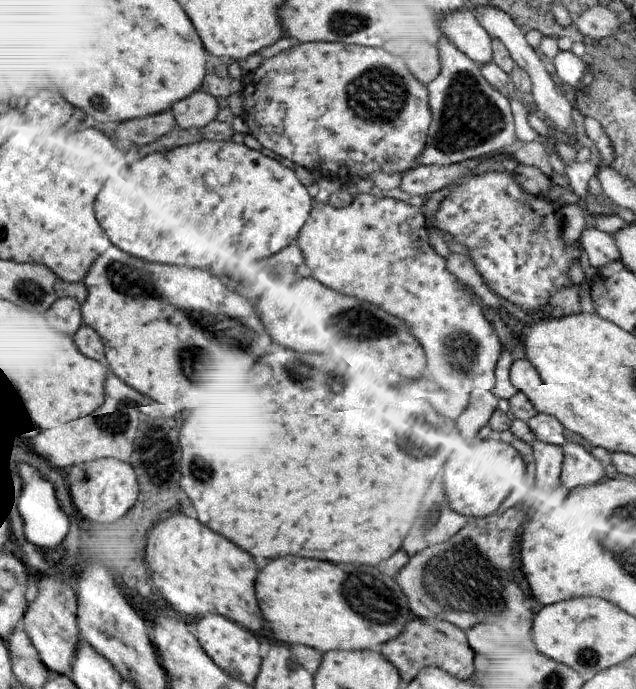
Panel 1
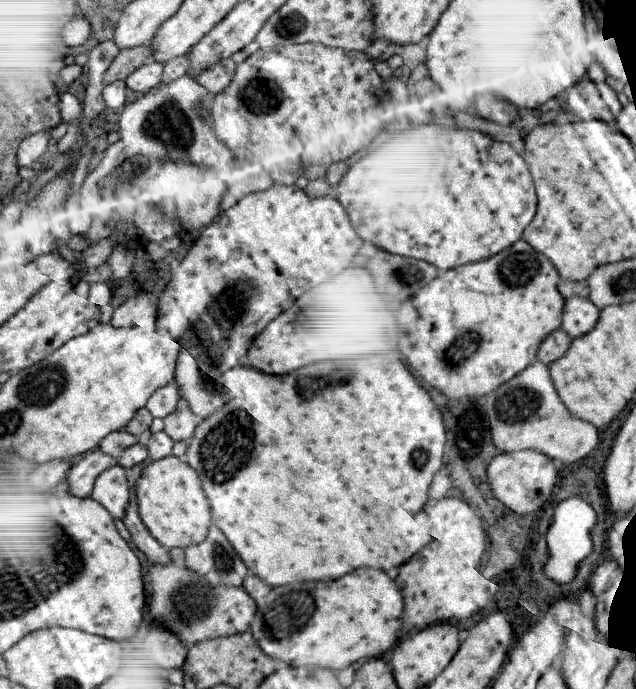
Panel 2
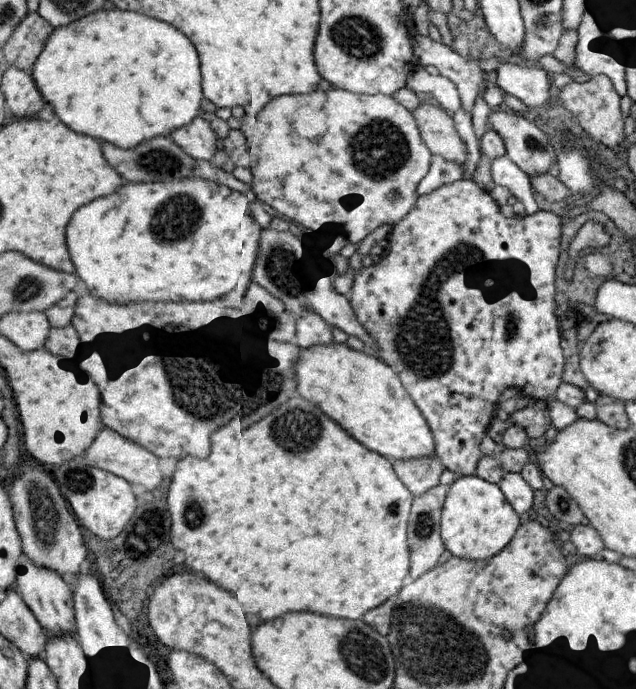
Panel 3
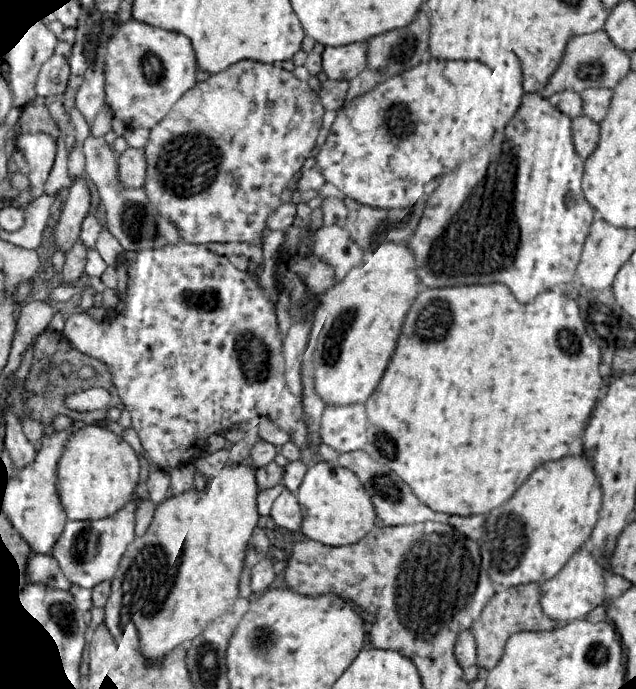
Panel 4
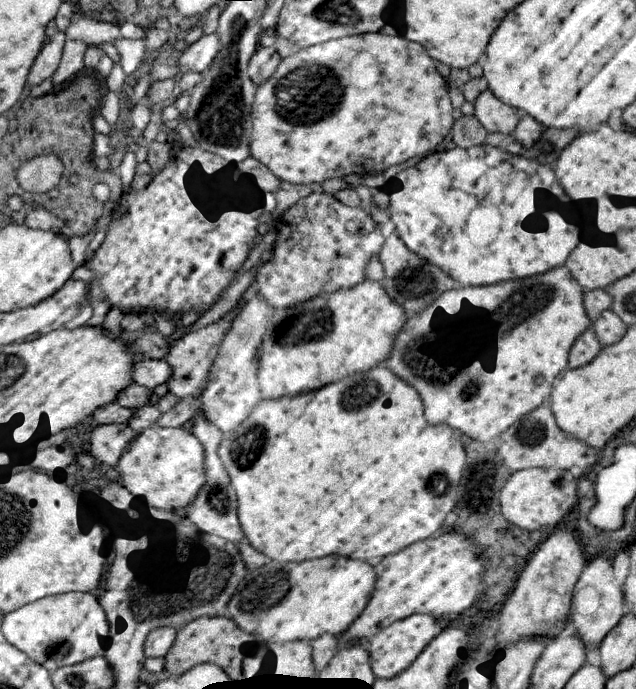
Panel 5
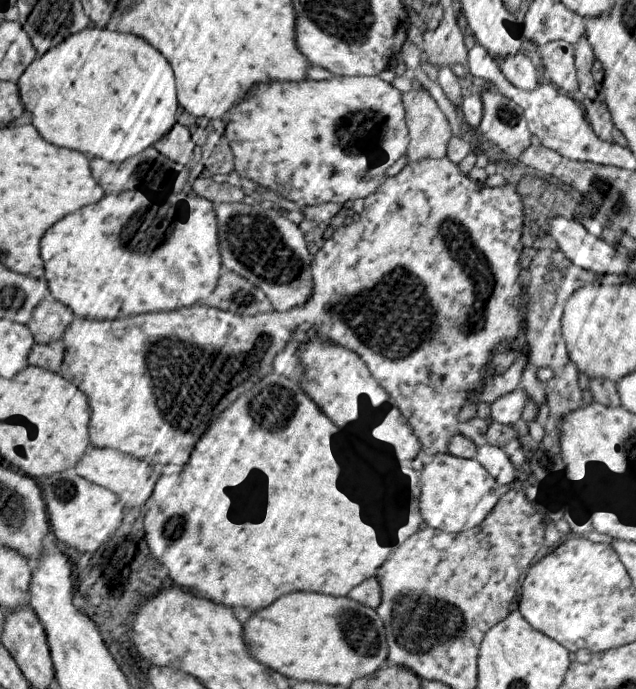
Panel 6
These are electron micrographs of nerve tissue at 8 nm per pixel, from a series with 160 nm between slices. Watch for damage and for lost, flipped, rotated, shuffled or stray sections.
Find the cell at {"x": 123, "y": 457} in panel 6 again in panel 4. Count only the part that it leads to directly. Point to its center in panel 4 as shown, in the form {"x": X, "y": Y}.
{"x": 607, "y": 248}

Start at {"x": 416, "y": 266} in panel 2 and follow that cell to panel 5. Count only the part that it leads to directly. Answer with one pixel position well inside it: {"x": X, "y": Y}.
{"x": 414, "y": 284}

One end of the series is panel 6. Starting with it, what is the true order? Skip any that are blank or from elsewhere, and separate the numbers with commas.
6, 3, 4, 5, 1, 2

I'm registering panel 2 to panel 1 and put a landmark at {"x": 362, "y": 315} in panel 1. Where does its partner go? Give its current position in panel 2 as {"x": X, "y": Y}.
{"x": 291, "y": 313}

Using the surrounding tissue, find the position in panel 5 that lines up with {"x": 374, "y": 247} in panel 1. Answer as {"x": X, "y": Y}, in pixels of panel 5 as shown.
{"x": 317, "y": 240}

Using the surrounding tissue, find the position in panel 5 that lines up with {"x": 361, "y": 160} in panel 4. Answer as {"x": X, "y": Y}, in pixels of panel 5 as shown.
{"x": 433, "y": 206}

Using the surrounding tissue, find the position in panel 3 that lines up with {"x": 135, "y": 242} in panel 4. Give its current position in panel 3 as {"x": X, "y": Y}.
{"x": 462, "y": 180}

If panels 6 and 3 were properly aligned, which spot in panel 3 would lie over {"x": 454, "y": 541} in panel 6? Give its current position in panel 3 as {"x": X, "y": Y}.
{"x": 473, "y": 568}

